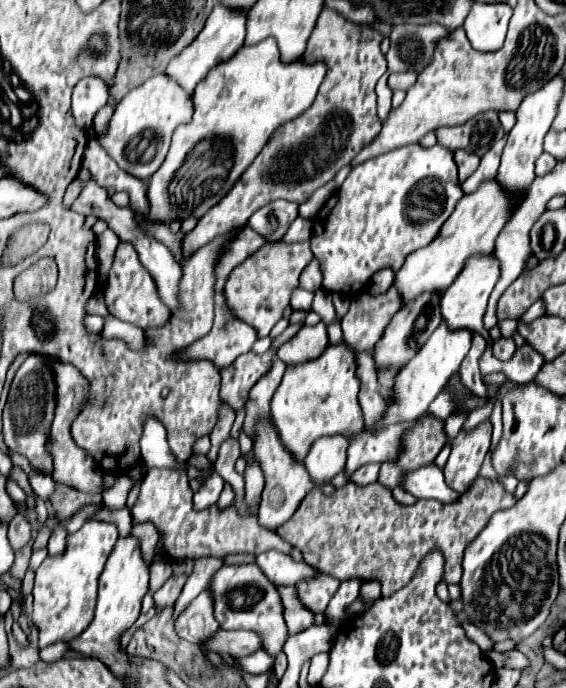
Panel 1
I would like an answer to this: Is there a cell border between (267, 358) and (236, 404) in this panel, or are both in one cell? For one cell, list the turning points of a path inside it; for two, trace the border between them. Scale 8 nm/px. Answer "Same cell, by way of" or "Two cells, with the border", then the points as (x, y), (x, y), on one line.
Same cell, by way of (260, 366), (237, 378)

